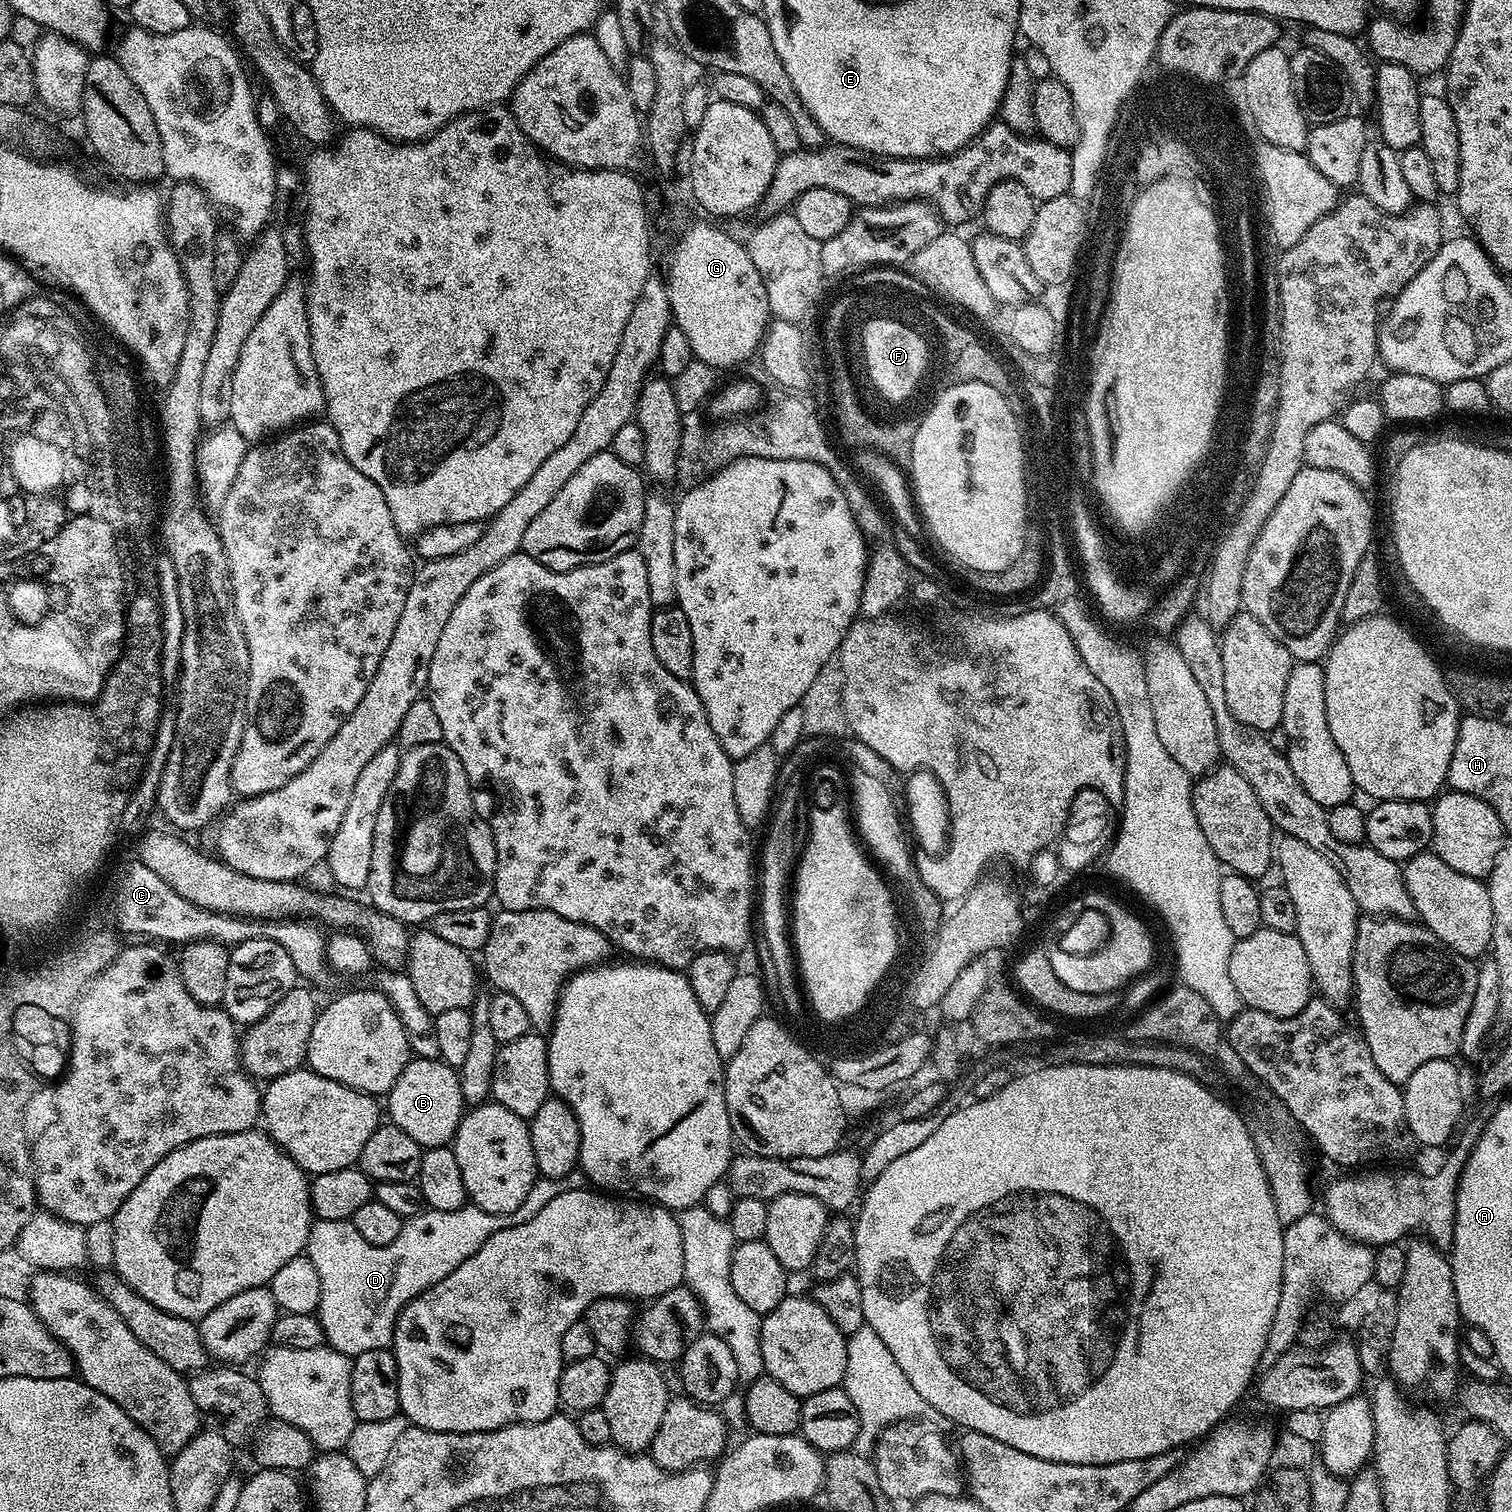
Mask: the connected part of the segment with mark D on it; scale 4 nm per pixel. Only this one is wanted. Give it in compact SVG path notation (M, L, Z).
M465 1206L458 1210L425 1210L417 1216L409 1216L402 1226L402 1234L390 1242L390 1246L370 1246L358 1230L354 1230L351 1220L316 1220L308 1235L306 1252L314 1270L318 1270L318 1282L322 1282L322 1298L318 1309L318 1319L324 1327L327 1346L334 1351L355 1358L366 1350L378 1350L391 1345L396 1320L405 1304L422 1294L430 1286L442 1282L446 1274L454 1274L466 1258L478 1254L482 1242L493 1232L505 1227L503 1216L492 1216L486 1210L475 1206Z

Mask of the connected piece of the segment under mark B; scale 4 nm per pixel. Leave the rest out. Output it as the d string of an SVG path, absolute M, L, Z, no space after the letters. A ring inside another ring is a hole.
M439 1058L409 1059L402 1074L398 1074L398 1082L394 1082L392 1089L386 1093L387 1100L387 1119L406 1130L406 1134L410 1134L410 1138L414 1138L414 1142L418 1142L421 1149L451 1145L456 1139L460 1119L466 1111L459 1071Z

